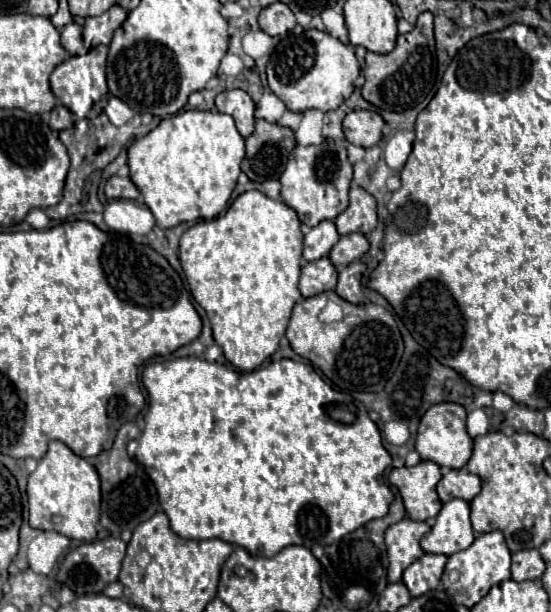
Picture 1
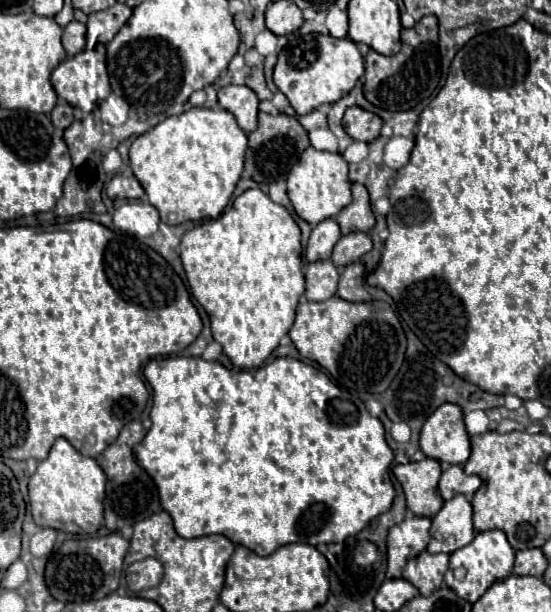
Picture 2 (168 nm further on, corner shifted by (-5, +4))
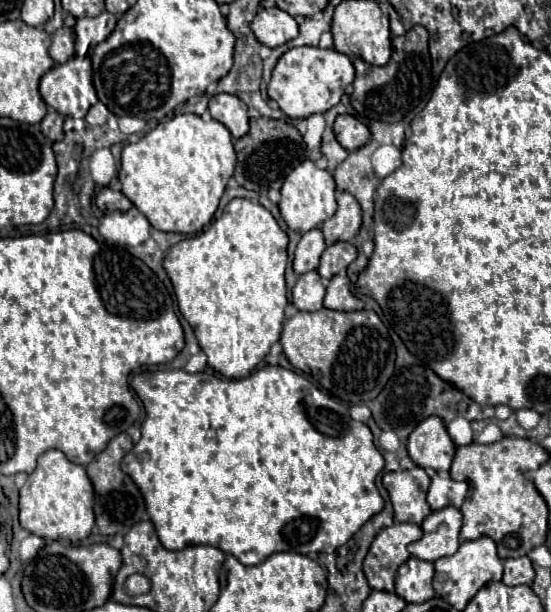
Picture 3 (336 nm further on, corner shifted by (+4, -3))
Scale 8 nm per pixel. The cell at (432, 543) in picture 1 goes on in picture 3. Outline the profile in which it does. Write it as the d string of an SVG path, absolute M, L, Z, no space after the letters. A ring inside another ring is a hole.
M446 506L442 510L432 512L422 522L422 538L408 546L408 552L414 558L434 562L442 556L450 556L460 546L460 528L462 528L462 514L454 506Z

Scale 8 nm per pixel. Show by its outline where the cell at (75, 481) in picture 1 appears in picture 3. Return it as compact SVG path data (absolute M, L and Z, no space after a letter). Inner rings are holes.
M48 450L38 458L36 470L20 488L20 526L40 538L68 538L80 542L94 528L94 488L86 470L72 464L60 450Z

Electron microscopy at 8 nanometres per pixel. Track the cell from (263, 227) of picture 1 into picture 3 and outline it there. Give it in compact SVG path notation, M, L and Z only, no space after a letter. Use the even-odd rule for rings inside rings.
M234 198L218 220L214 220L200 234L174 244L164 258L164 270L172 280L180 314L192 326L202 352L208 356L208 366L226 378L248 376L270 352L270 346L280 338L284 308L288 304L284 282L288 260L286 246L288 236L278 226L270 210L266 210L262 204Z

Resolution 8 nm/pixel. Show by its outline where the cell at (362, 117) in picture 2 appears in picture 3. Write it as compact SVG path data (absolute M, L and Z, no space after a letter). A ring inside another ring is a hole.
M342 114L336 118L334 122L334 134L336 140L348 150L358 150L362 148L368 140L370 140L370 130L368 126L364 126L362 122L358 122L354 116L350 114Z

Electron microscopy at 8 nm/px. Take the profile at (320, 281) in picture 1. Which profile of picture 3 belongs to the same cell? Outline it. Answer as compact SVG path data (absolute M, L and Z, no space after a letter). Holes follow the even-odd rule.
M308 272L298 276L296 286L294 286L294 306L298 310L304 312L316 312L322 308L322 300L324 300L324 284L322 278L318 276L318 272Z

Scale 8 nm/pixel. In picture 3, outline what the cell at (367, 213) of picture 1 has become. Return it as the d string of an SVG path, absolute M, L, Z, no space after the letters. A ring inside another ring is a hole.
M338 192L336 202L338 202L336 214L322 224L322 232L328 246L334 242L352 240L362 224L362 210L352 194Z

